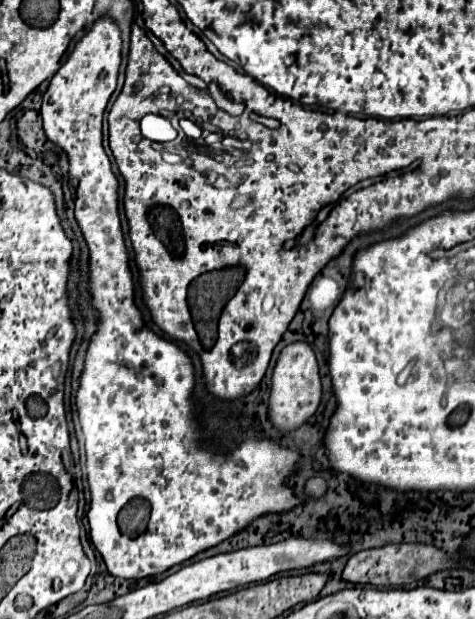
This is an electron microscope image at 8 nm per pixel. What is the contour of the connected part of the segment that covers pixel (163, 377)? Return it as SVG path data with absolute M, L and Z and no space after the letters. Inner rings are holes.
M104 16L100 18L94 28L84 34L84 38L74 46L72 54L68 56L68 60L60 66L60 70L54 74L44 98L42 98L42 122L44 122L44 132L46 132L46 138L56 144L58 148L62 148L66 154L68 154L68 176L70 176L70 182L76 184L74 188L74 204L76 204L76 222L82 230L82 236L88 244L88 250L90 250L90 262L88 262L88 288L90 288L90 294L92 294L92 308L98 312L98 330L94 332L94 336L90 338L90 346L88 346L88 352L86 352L86 360L84 360L84 370L82 370L82 376L80 376L80 388L78 388L78 394L76 394L76 408L78 408L78 416L80 416L80 426L82 426L82 432L84 432L84 438L86 438L86 474L88 474L88 484L90 484L90 510L88 510L88 524L90 524L90 540L92 544L96 546L96 550L102 554L104 562L106 562L106 568L112 576L120 576L120 578L146 578L146 576L154 576L154 574L160 574L164 570L168 570L170 566L176 566L176 564L182 564L184 560L192 558L194 554L206 550L206 548L212 548L216 544L220 544L222 540L234 536L236 532L240 532L242 528L246 528L254 518L262 516L262 514L274 514L274 512L286 512L290 508L294 508L300 500L292 494L292 490L288 486L282 484L282 480L294 470L294 464L298 460L298 452L296 450L290 450L290 448L280 448L276 444L272 444L270 440L266 438L258 438L254 434L254 430L250 428L250 422L248 420L242 420L240 418L236 419L238 426L243 431L242 441L240 446L235 447L230 453L229 457L224 460L216 458L216 456L210 454L212 452L201 446L203 441L207 439L200 439L198 444L196 444L196 420L192 418L192 400L190 400L190 394L192 394L192 388L194 388L194 368L192 368L192 362L190 358L186 356L186 352L182 348L178 348L174 342L154 334L152 330L148 330L144 326L144 320L142 320L142 314L140 310L136 308L134 304L134 284L132 284L132 274L130 274L130 266L128 266L128 252L126 252L126 246L124 246L124 238L122 238L122 228L120 228L120 218L118 218L118 180L116 176L112 174L112 166L110 166L110 160L104 152L104 146L102 146L102 120L104 120L104 110L106 110L106 104L112 96L112 92L116 90L116 78L118 78L118 70L120 70L120 48L122 48L122 40L120 40L120 30L118 26L112 22L112 18ZM196 450L202 450L202 458L196 458ZM239 457L244 466L238 466L235 463L235 459ZM136 496L142 496L146 498L150 504L152 504L152 514L150 514L150 522L148 522L148 532L142 532L140 536L136 538L130 538L130 536L124 536L116 524L116 516L118 512L122 510L122 506L136 498Z

